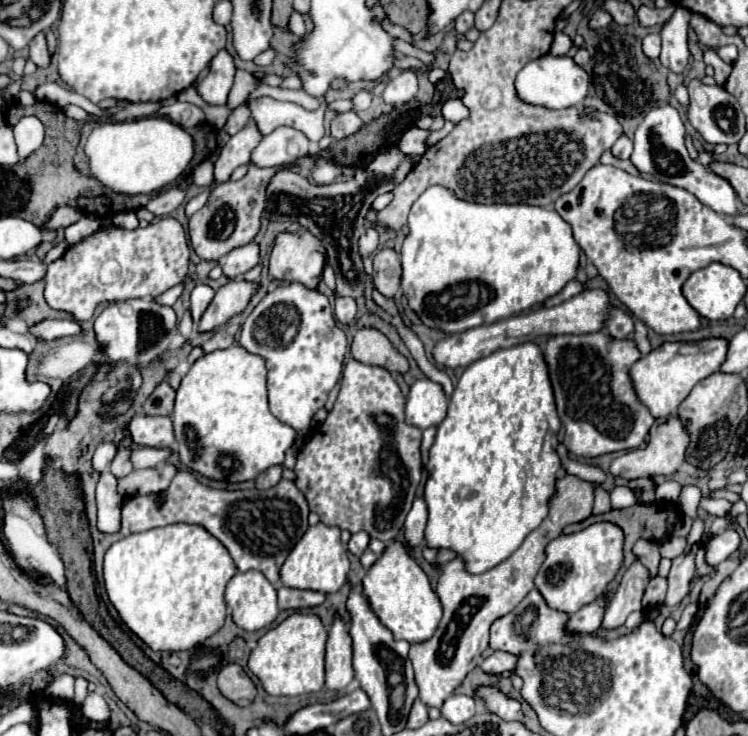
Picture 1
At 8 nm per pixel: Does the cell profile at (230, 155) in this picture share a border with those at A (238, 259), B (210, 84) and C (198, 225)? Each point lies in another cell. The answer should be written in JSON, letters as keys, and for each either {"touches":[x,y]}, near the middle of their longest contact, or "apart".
{"A":"apart","B":"apart","C":{"touches":[221,184]}}

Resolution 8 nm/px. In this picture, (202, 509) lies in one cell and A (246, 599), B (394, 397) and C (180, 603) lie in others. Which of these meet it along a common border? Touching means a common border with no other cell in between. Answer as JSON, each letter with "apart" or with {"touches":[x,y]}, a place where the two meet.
{"A":{"touches":[262,574]},"B":{"touches":[302,494]},"C":{"touches":[196,524]}}

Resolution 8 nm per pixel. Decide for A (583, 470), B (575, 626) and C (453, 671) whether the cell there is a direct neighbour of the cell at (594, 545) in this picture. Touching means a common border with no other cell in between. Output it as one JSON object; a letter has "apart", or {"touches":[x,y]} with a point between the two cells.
{"A":"apart","B":{"touches":[584,605]},"C":{"touches":[543,559]}}

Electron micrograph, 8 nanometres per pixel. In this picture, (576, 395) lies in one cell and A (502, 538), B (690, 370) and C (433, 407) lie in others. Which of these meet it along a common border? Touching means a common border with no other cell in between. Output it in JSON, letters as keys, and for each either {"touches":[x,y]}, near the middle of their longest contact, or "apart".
{"A":{"touches":[551,387]},"B":{"touches":[635,390]},"C":"apart"}

